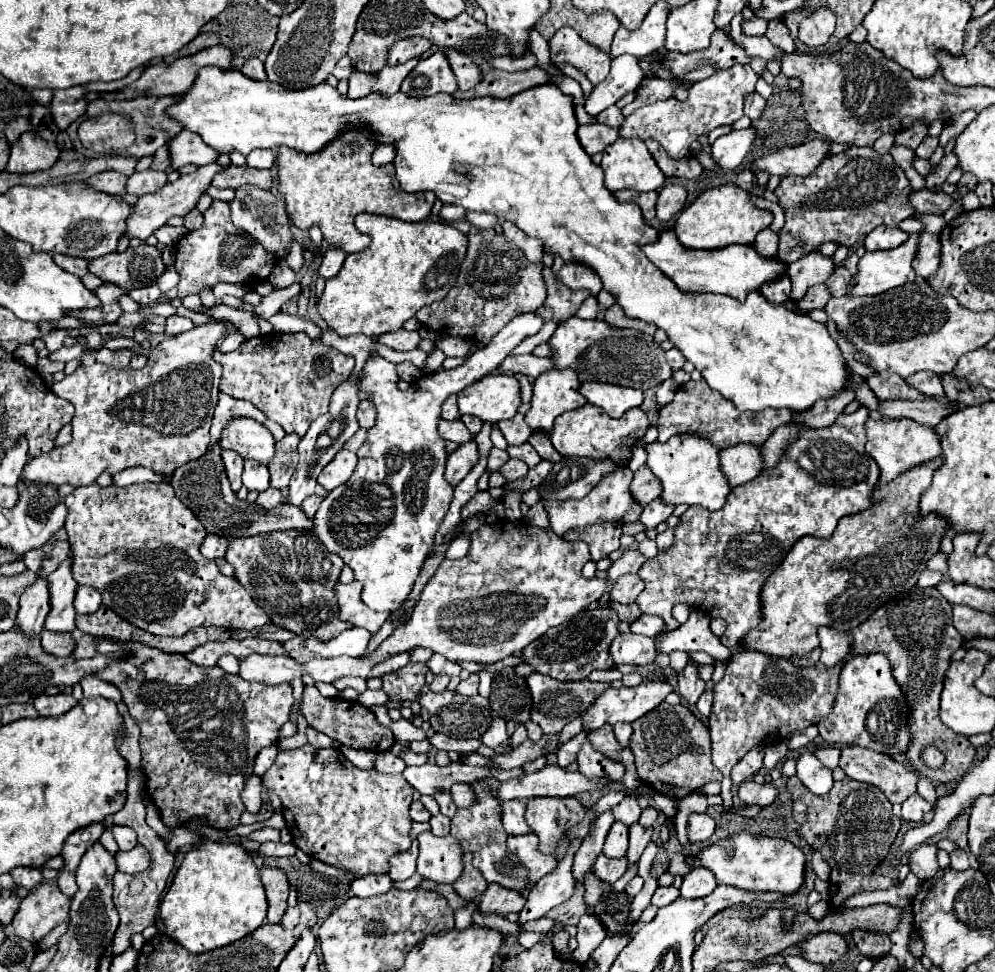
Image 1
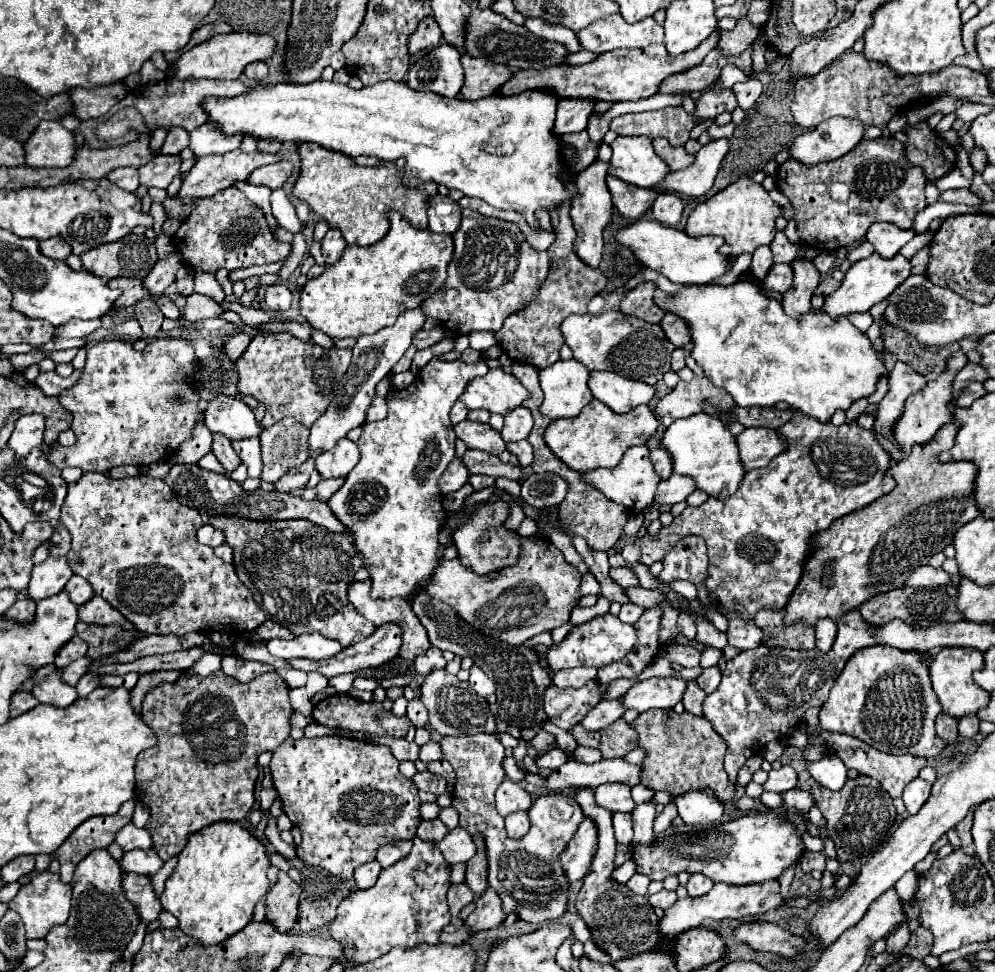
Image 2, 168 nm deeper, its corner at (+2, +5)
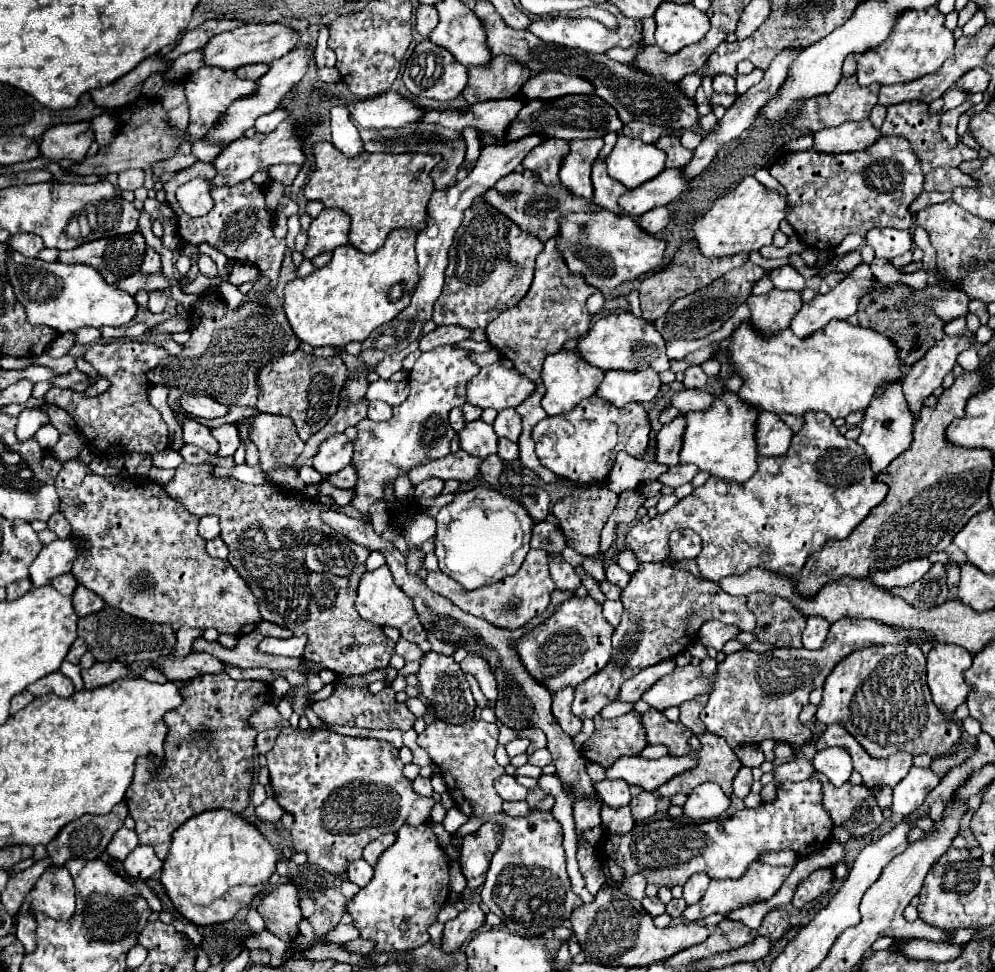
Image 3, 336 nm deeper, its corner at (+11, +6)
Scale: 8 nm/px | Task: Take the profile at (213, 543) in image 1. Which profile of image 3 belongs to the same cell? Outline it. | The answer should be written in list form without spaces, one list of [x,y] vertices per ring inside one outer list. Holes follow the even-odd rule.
[[[205,515],[201,521],[199,521],[199,535],[203,539],[215,539],[219,537],[219,519],[215,515]]]

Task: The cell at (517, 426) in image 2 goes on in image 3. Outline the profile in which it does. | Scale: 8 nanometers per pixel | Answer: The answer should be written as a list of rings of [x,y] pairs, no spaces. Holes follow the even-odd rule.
[[[501,409],[493,427],[499,437],[507,437],[511,441],[517,441],[521,435],[521,415],[515,409]]]

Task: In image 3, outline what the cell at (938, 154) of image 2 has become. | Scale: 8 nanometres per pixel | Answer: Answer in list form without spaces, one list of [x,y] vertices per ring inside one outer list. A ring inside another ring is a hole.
[[[907,101],[907,103],[891,105],[887,109],[887,117],[885,117],[885,123],[881,127],[881,133],[905,137],[911,143],[911,149],[915,151],[915,155],[919,157],[923,173],[929,173],[931,169],[943,167],[943,165],[959,167],[963,161],[971,161],[971,159],[979,157],[979,151],[967,147],[961,141],[957,141],[955,145],[949,145],[939,131],[939,121],[941,121],[941,113],[929,113],[929,105],[917,103],[917,101]]]

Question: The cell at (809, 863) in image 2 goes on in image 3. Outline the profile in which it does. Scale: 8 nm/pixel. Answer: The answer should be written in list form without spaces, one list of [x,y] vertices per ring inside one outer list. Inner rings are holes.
[[[757,861],[757,863],[753,863],[753,867],[749,867],[749,871],[745,871],[745,875],[741,879],[715,879],[715,881],[711,881],[703,899],[697,905],[689,905],[683,915],[687,921],[701,921],[711,913],[729,915],[729,911],[733,911],[733,909],[739,909],[739,907],[745,907],[745,905],[751,905],[757,901],[765,901],[777,893],[777,889],[789,877],[791,871],[793,871],[791,865],[769,867],[769,865]]]

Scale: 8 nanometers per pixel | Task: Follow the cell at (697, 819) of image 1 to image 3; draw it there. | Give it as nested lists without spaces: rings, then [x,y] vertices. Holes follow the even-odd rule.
[[[707,781],[695,787],[695,791],[689,795],[685,803],[685,817],[693,821],[709,821],[719,817],[727,807],[731,805],[731,799],[717,787],[717,783]]]

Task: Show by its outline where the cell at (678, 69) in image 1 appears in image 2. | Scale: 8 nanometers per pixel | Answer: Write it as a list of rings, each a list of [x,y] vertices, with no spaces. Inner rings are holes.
[[[740,18],[732,30],[718,30],[718,44],[716,50],[726,56],[738,56],[742,50],[748,50],[754,38],[758,36],[760,28],[752,26],[748,18]]]

